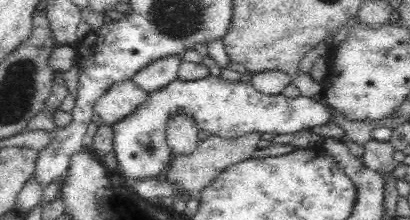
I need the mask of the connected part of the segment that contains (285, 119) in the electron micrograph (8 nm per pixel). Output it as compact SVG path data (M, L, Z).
M212 75L197 81L176 79L166 87L146 93L147 101L130 118L115 123L113 151L118 169L129 181L156 178L173 160L170 146L165 140L167 121L176 112L188 112L199 129L210 134L235 138L248 132L300 134L316 125L326 125L334 120L330 108L306 96L288 98L283 94L264 95L251 83L230 82Z

